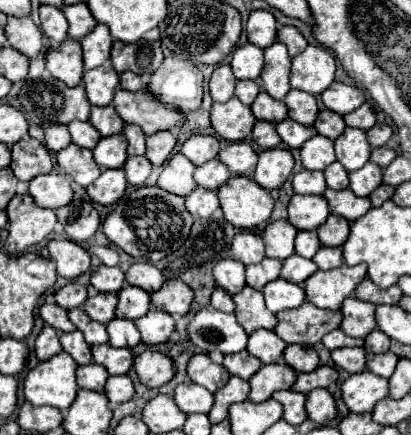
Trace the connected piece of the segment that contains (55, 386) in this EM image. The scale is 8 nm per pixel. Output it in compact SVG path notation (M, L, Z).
M66 352L38 362L24 378L26 400L34 406L54 406L66 412L78 392L76 368L78 364Z

